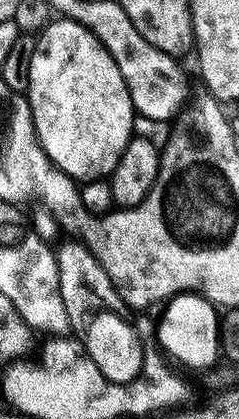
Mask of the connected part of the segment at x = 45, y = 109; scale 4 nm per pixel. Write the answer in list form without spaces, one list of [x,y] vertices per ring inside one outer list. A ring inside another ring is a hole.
[[[68,19],[50,20],[36,42],[37,46],[31,55],[27,96],[35,123],[35,135],[43,151],[55,168],[62,169],[78,183],[108,179],[119,163],[119,155],[123,155],[127,143],[135,136],[135,110],[127,91],[127,83],[123,83],[123,75],[119,75],[119,67],[115,67],[115,59],[107,55],[107,47],[95,39],[91,30]]]

